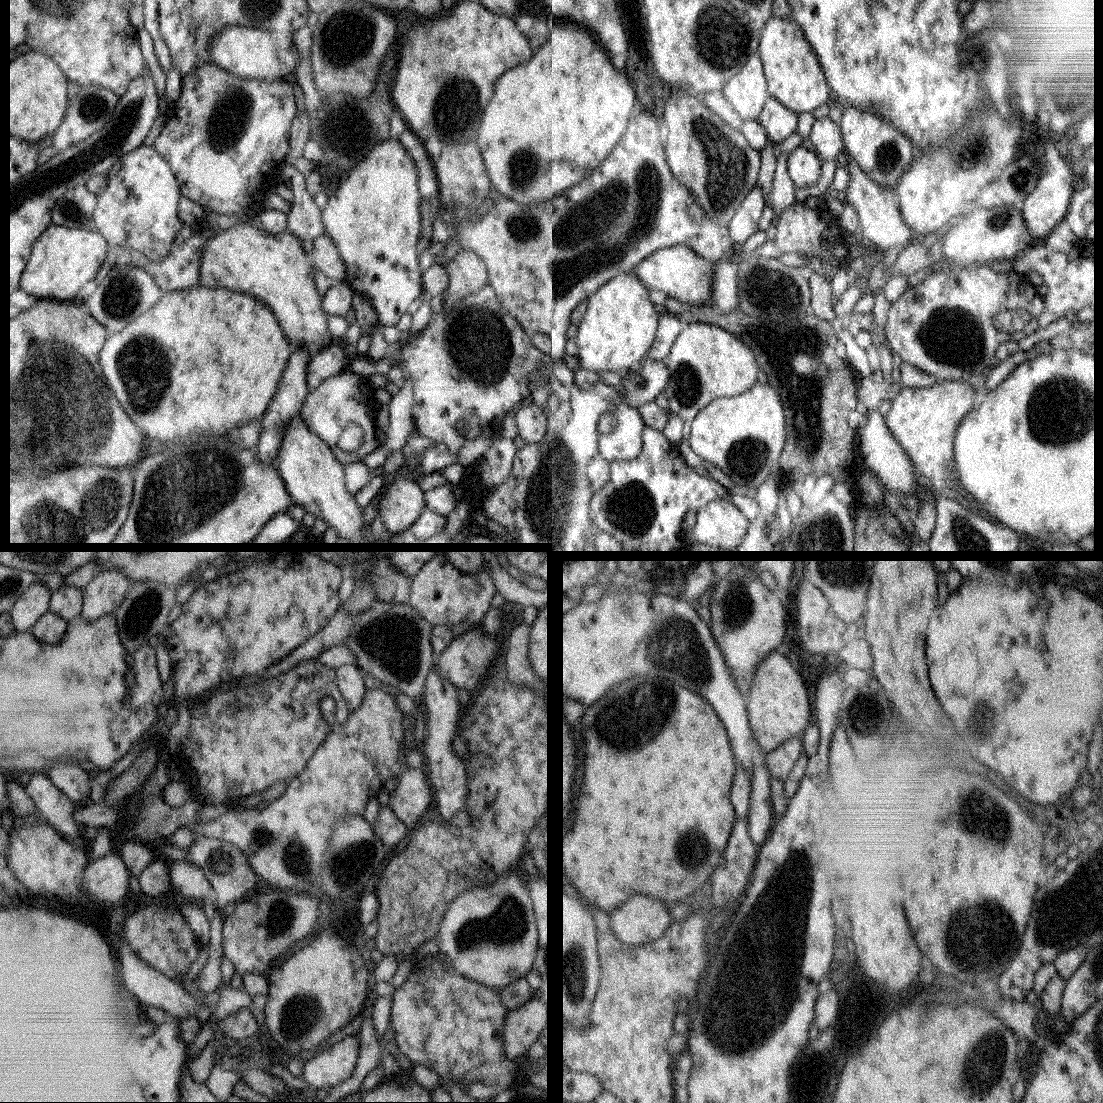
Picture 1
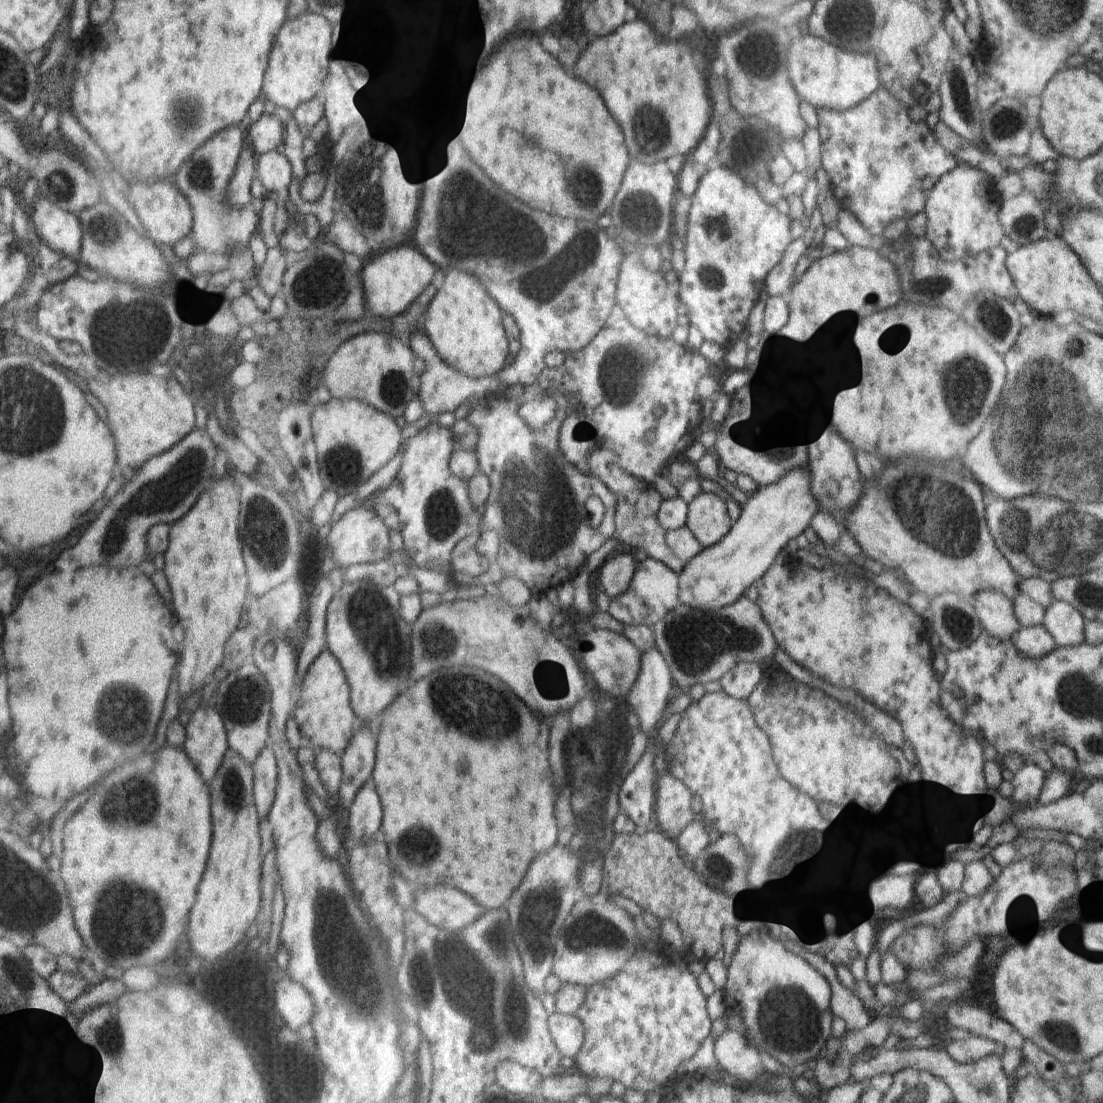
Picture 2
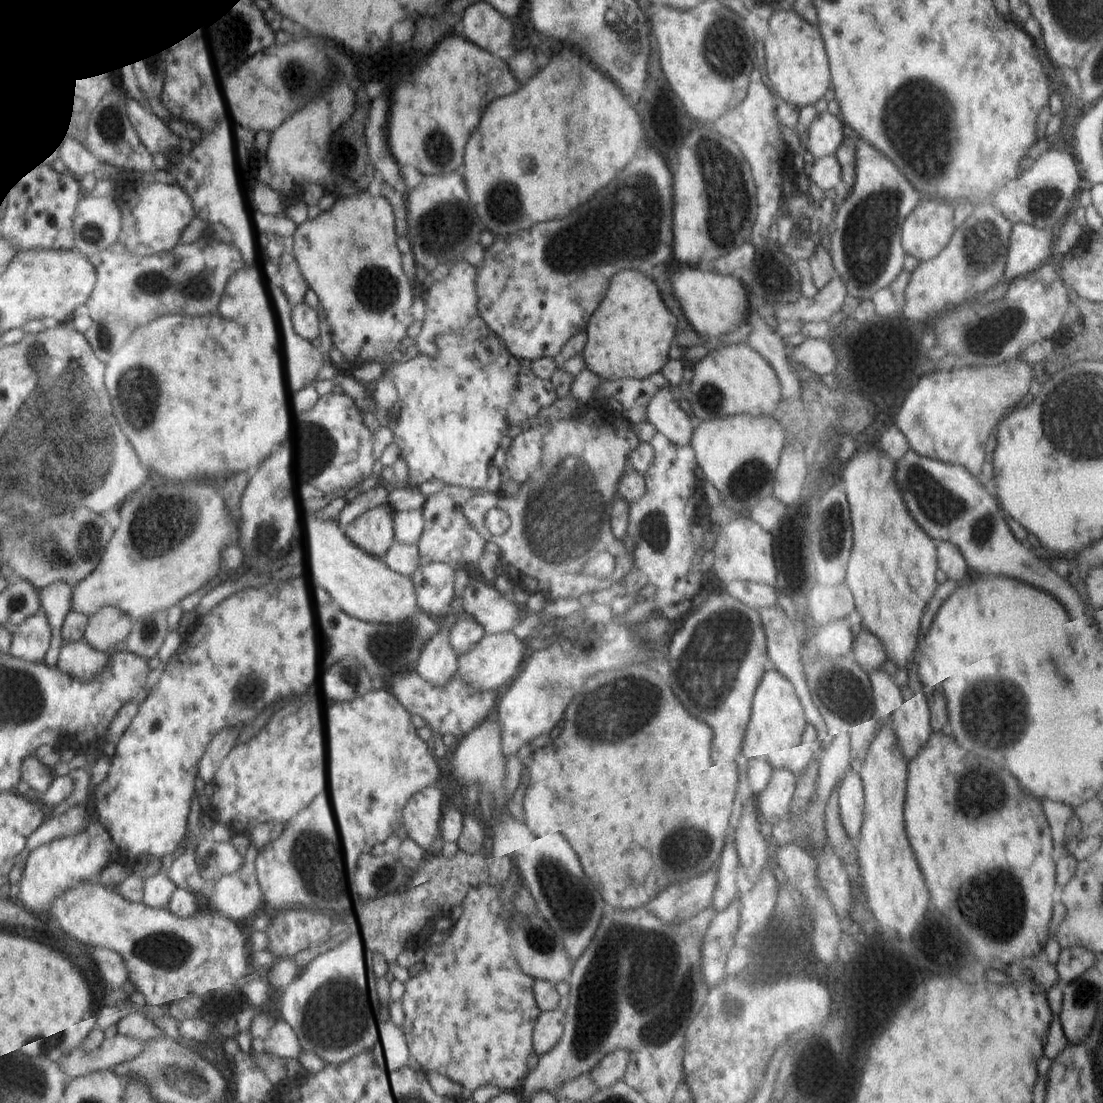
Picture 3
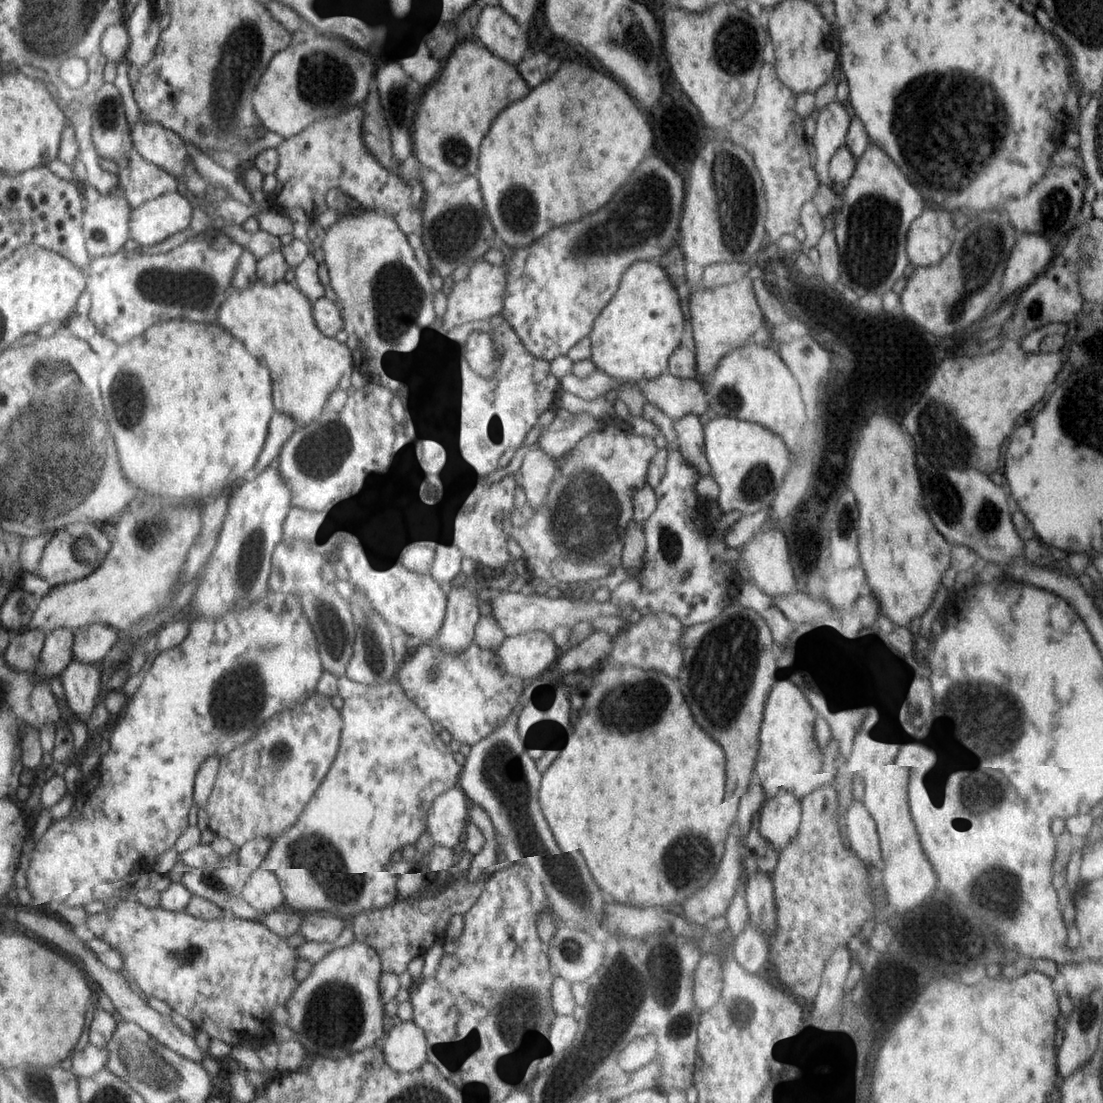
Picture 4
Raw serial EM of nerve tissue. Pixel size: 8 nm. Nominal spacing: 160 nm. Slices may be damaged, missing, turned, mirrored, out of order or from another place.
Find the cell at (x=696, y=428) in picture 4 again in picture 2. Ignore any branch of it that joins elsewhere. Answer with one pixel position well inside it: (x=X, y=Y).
(x=442, y=390)

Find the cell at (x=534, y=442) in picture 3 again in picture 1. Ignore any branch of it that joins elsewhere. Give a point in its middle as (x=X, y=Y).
(x=532, y=422)

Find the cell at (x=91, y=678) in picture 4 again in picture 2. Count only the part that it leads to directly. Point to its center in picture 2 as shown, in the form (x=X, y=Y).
(x=1033, y=642)

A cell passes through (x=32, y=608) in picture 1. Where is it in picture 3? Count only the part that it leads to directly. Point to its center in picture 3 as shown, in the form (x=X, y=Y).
(x=32, y=640)

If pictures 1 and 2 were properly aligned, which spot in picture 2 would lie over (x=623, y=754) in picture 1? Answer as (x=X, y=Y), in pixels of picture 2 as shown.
(x=490, y=745)

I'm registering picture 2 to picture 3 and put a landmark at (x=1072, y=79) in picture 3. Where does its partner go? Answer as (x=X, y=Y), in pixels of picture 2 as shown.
(x=19, y=75)

